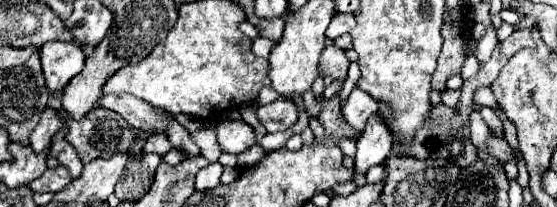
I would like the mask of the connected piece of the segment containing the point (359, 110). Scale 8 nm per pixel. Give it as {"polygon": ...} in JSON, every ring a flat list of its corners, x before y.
{"polygon":[[353,89,353,93,349,95,347,103,341,109,345,121,349,123,349,127,353,127,355,131,363,131,365,129,365,121,377,113,377,101,373,101,371,95,367,95,361,89]]}

